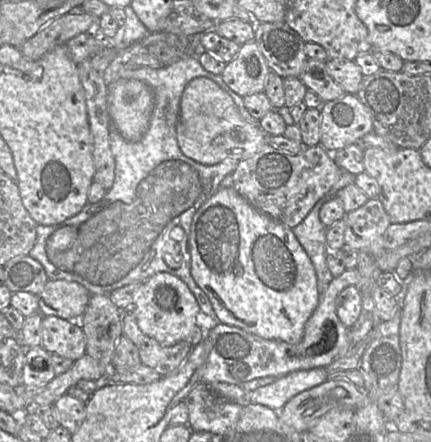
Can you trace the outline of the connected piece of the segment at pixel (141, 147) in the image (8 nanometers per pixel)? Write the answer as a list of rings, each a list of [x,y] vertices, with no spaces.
[[[197,57],[182,58],[170,66],[164,65],[160,69],[141,67],[130,70],[121,66],[121,69],[113,73],[110,79],[139,80],[147,84],[153,91],[154,108],[148,128],[140,140],[128,142],[111,123],[110,148],[115,159],[115,177],[112,187],[106,191],[99,202],[88,202],[78,214],[60,224],[37,224],[36,242],[28,256],[41,263],[49,280],[74,281],[84,286],[90,295],[109,295],[117,288],[137,282],[144,283],[154,274],[166,272],[177,276],[188,286],[202,313],[216,318],[209,298],[192,278],[188,240],[195,213],[220,189],[221,182],[232,174],[239,161],[226,159],[215,165],[203,165],[185,156],[177,144],[176,124],[181,96],[188,83],[198,77],[206,77],[216,82],[232,97],[242,118],[249,123],[258,125],[250,117],[241,96],[233,92],[220,75],[205,70]]]

